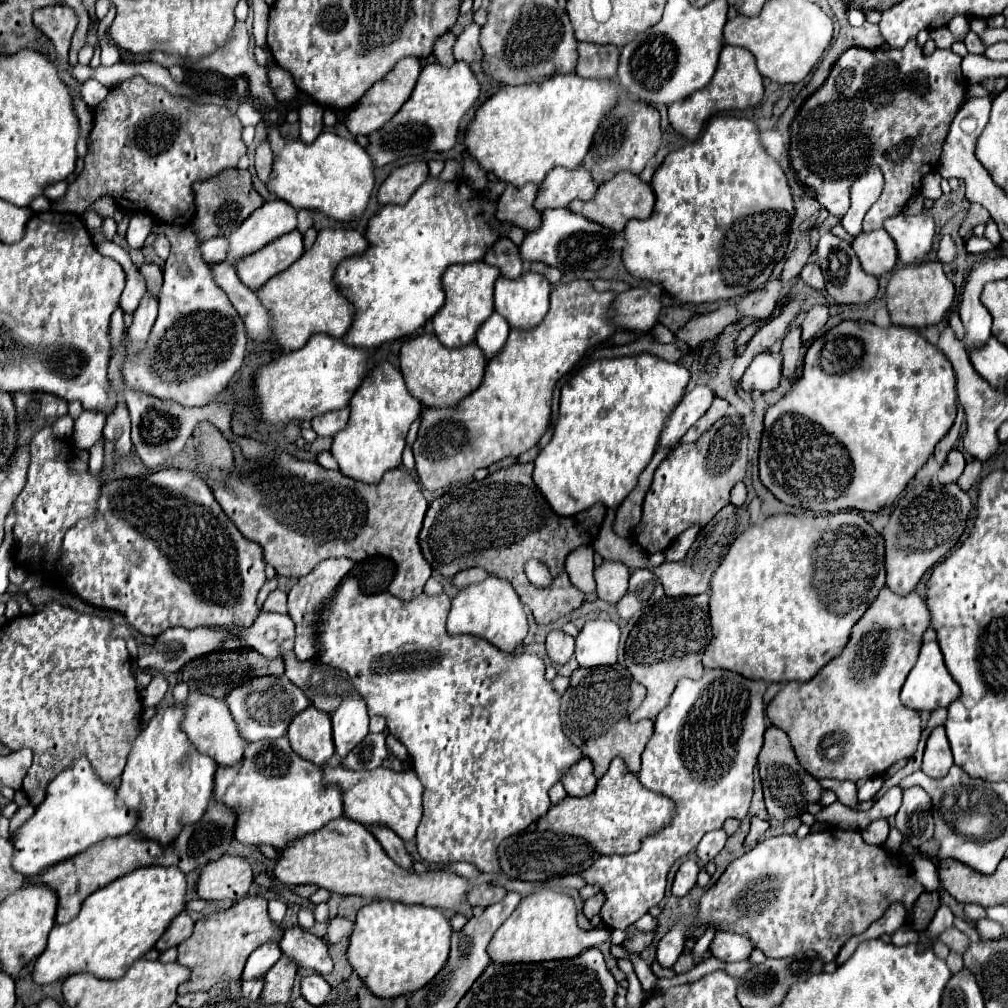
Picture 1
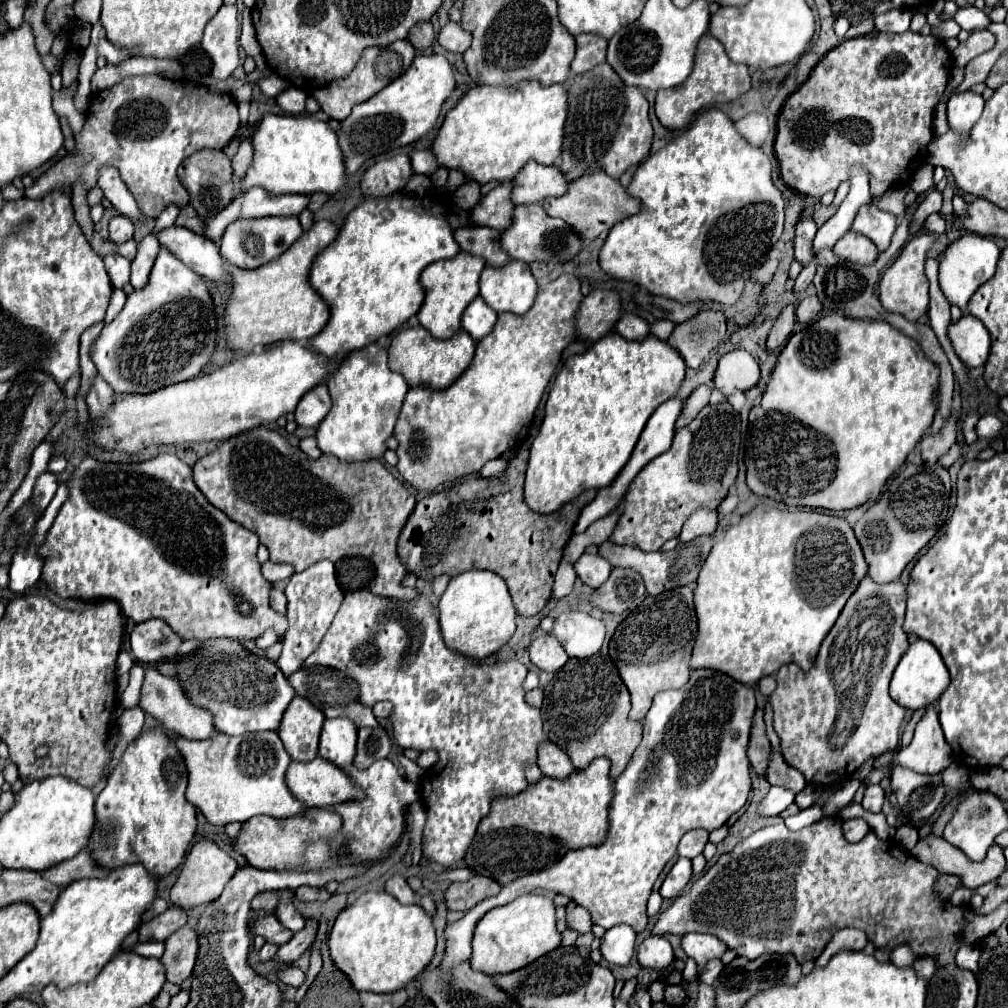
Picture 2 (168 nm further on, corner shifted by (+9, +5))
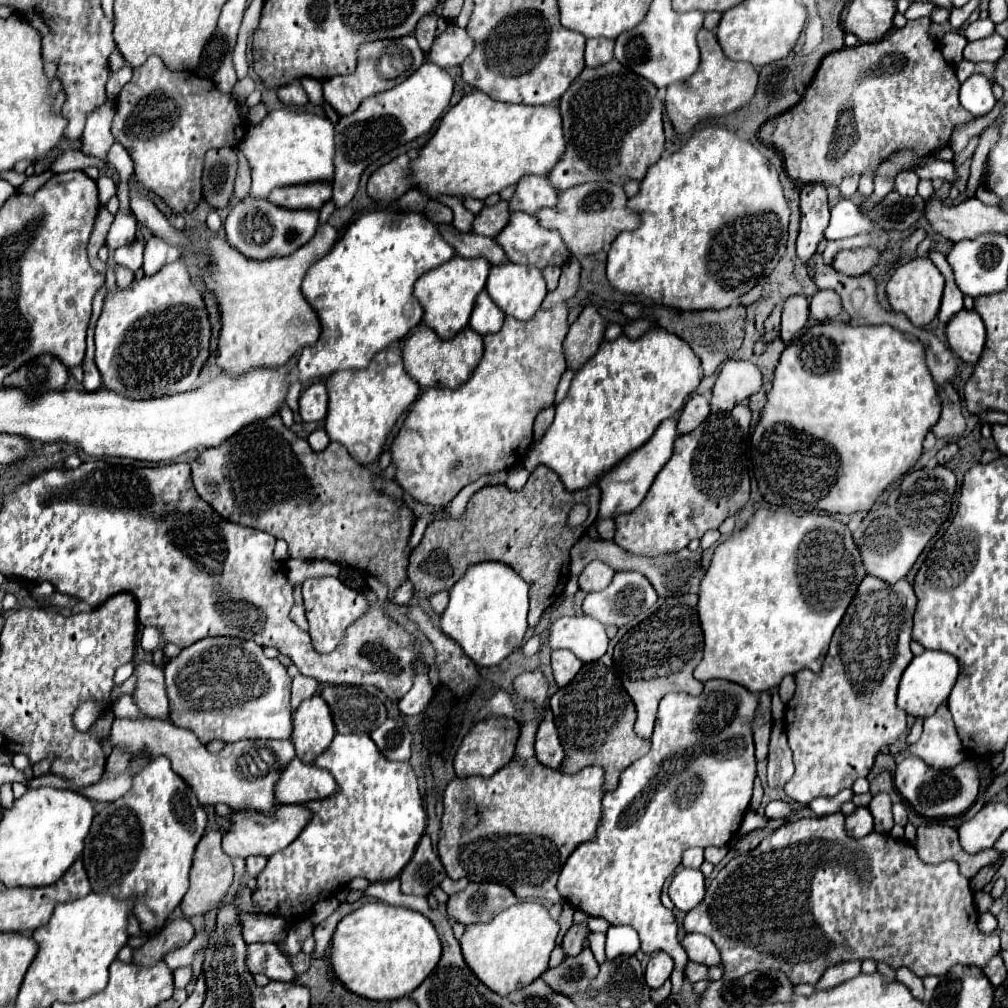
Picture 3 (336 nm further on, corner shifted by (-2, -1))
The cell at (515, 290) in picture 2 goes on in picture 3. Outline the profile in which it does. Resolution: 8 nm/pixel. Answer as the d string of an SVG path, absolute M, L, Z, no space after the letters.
M511 261L495 265L489 271L485 289L505 315L519 321L529 321L547 295L545 279L537 267L517 265Z

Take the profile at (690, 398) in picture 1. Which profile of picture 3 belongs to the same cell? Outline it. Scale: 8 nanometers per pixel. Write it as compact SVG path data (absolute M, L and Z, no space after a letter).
M671 417L671 419L665 419L657 427L657 431L651 437L651 443L647 443L647 447L641 447L639 451L635 451L635 455L631 455L631 459L623 459L623 463L619 463L619 467L615 467L615 471L611 471L611 475L607 475L607 479L599 479L599 489L601 489L599 519L615 519L615 517L619 517L623 513L631 513L633 509L639 507L639 503L647 495L655 475L671 459L675 439L677 439L677 417Z

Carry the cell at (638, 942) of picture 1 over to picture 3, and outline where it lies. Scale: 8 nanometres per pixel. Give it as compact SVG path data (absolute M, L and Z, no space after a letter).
M841 813L823 817L823 819L815 819L815 817L793 819L785 827L777 829L773 835L765 837L755 849L733 857L719 871L719 875L711 881L711 885L707 887L703 903L699 903L695 909L691 909L685 915L683 923L685 923L685 933L703 933L717 945L717 949L721 951L721 963L725 965L725 975L723 975L725 979L737 979L739 975L745 975L747 971L755 971L755 969L765 971L765 969L775 967L775 969L787 971L787 977L795 985L797 983L815 985L827 967L837 965L845 959L885 961L893 969L909 967L919 977L945 975L953 965L983 967L993 955L999 955L999 951L1001 951L999 949L999 929L995 929L991 933L983 933L977 929L977 911L975 911L975 903L973 903L973 893L971 893L969 881L959 873L959 867L955 861L943 861L939 865L927 865L919 859L917 851L909 843L897 841L897 839L893 839L889 835L881 835L881 833L871 833L859 841L851 839L845 833L845 817Z

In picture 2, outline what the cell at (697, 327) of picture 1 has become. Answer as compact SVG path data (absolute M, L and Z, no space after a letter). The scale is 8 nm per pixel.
M654 321L650 325L650 333L656 335L658 339L662 339L662 341L668 339L668 335L672 333L672 329L674 329L674 323L670 323L670 321Z

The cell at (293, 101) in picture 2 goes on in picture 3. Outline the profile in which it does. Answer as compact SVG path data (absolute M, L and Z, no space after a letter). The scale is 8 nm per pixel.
M291 83L291 85L285 85L277 91L279 99L289 105L289 107L305 107L307 105L307 93L303 91L301 85L297 83Z

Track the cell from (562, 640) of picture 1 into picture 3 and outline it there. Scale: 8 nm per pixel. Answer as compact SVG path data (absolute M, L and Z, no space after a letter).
M559 649L559 651L551 653L551 665L553 665L553 675L555 675L557 685L563 687L577 675L577 671L581 669L583 663L571 651Z

